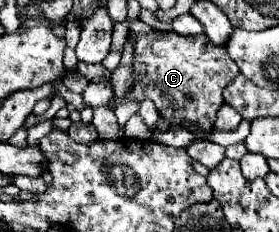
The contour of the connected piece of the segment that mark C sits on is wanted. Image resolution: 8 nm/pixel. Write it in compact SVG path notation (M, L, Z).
M131 22L129 34L135 38L133 98L151 98L165 120L191 120L201 128L213 128L217 110L223 104L223 88L239 74L239 66L229 58L227 50L215 46L205 34L181 36L175 32L159 32L145 22Z

